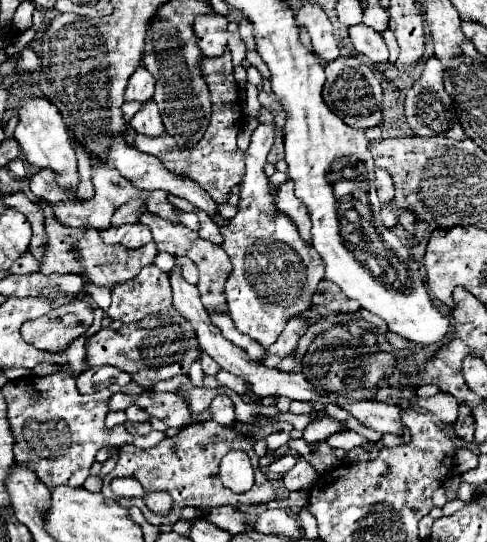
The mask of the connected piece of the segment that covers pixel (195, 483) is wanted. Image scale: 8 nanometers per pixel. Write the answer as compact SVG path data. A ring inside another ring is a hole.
M197 422L197 446L171 446L171 450L163 450L161 446L157 448L137 448L133 444L123 444L119 446L119 460L117 460L117 466L115 470L111 470L105 478L103 478L103 494L105 496L113 496L113 492L109 490L109 482L117 476L133 476L141 482L141 486L145 488L145 492L151 492L151 490L163 490L167 492L171 498L173 498L173 506L169 510L169 514L155 514L147 508L147 504L143 502L143 498L137 498L137 500L127 500L123 502L123 506L133 506L137 504L141 508L141 512L145 514L147 522L149 524L173 524L181 518L181 508L183 506L195 506L195 508L201 508L201 510L207 510L207 508L215 508L215 506L239 506L239 504L257 504L257 502L269 502L275 498L275 492L271 488L271 482L265 478L265 474L259 470L257 466L257 454L251 450L251 460L255 464L255 484L249 492L243 492L243 494L237 494L229 488L225 488L221 484L221 478L219 478L219 460L221 460L221 454L215 452L215 444L221 442L221 448L225 446L223 442L229 442L229 440L237 440L241 438L239 432L235 432L233 428L225 428L221 430L221 426L217 422Z

